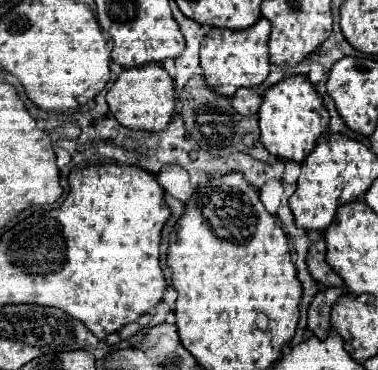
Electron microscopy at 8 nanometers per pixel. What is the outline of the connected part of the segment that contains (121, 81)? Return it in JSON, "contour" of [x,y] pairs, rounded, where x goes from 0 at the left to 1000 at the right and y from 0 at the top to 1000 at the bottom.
{"contour":[[[418,170],[328,186],[296,224],[280,273],[291,284],[291,305],[312,322],[317,338],[339,349],[429,354],[450,332],[460,300],[460,214]]]}

